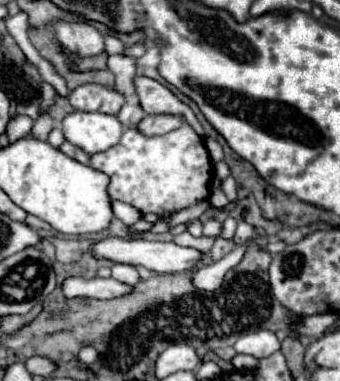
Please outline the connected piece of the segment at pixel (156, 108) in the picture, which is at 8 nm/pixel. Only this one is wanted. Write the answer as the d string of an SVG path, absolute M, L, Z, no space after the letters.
M146 76L136 78L136 94L138 94L140 106L144 108L146 114L182 114L186 118L186 122L190 126L194 126L194 130L198 130L200 136L204 134L200 122L196 120L194 112L190 110L190 106L184 104L172 90L168 90L158 80L152 80Z

